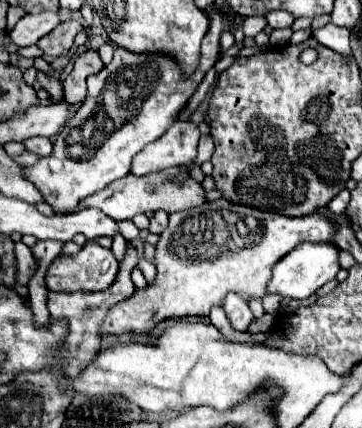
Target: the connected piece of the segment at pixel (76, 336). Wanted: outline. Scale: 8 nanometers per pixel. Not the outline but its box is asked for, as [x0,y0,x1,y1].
[47,241,139,375]

